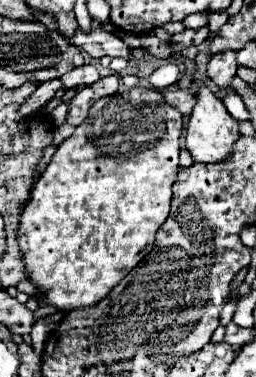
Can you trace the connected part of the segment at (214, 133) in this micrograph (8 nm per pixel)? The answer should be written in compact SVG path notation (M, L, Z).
M198 86L196 94L196 106L188 118L188 128L186 128L186 148L192 154L192 160L198 162L220 162L232 152L232 144L240 136L238 132L238 122L228 114L224 108L222 100L206 86Z

